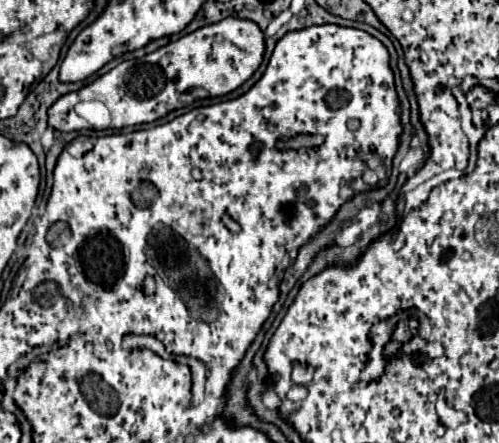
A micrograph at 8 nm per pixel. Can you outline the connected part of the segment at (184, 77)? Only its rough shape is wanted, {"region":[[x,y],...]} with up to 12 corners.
{"region":[[227,17],[123,61],[49,109],[57,131],[113,129],[181,109],[179,95],[235,91],[261,65],[265,35]]}

